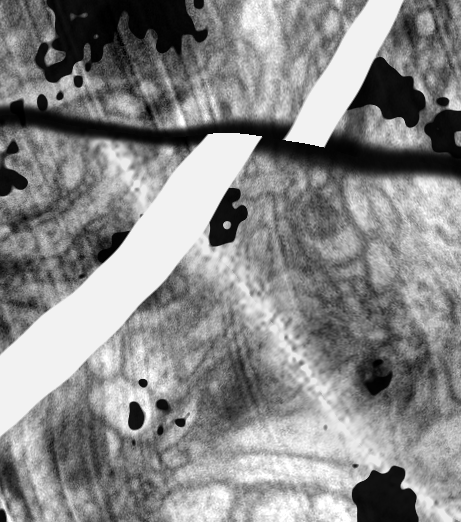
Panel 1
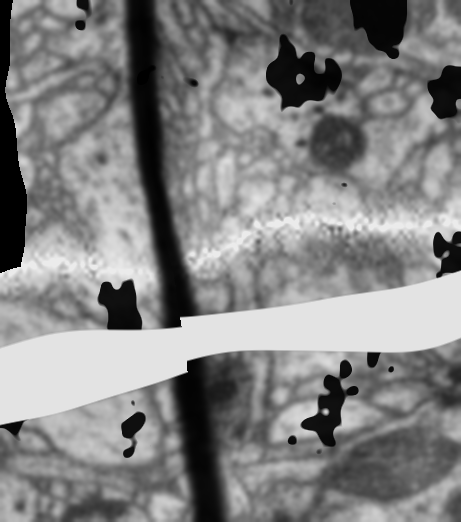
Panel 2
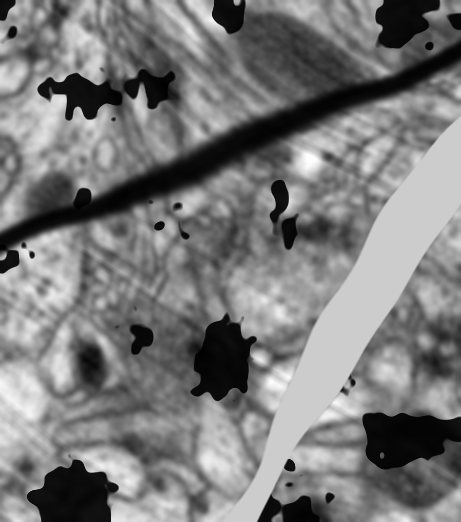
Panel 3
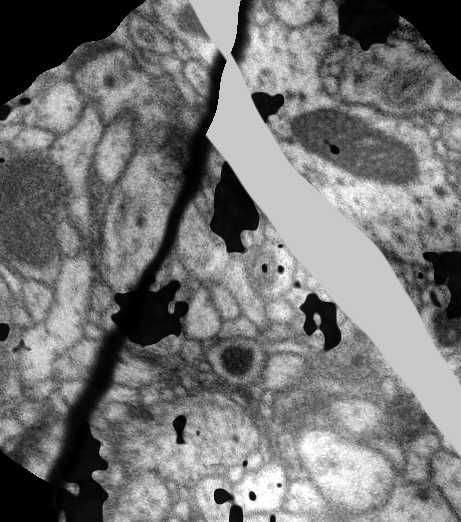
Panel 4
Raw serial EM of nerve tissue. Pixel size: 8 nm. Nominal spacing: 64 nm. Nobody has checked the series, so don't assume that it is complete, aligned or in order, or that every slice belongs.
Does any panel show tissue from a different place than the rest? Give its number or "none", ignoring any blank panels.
none

